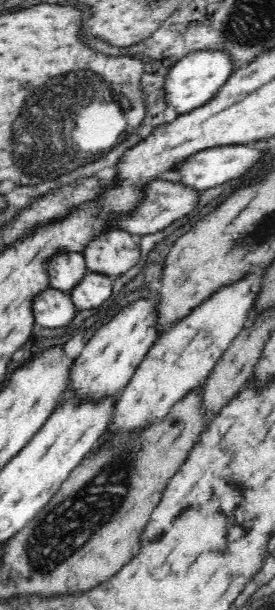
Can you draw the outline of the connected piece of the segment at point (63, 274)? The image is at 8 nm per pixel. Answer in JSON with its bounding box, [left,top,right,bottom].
[45,252,88,292]

